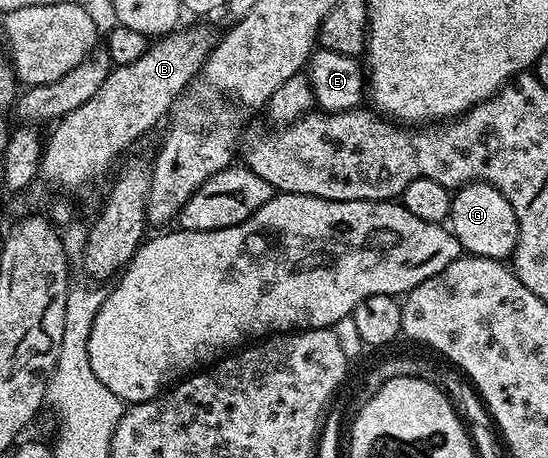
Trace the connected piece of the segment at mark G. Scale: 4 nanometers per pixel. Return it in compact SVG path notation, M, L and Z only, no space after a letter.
M473 180L459 188L460 191L452 194L447 221L452 235L460 241L461 251L483 258L507 259L516 249L518 224L514 208L510 208L506 196L502 196L502 192L498 192L498 188L494 188L489 182Z

